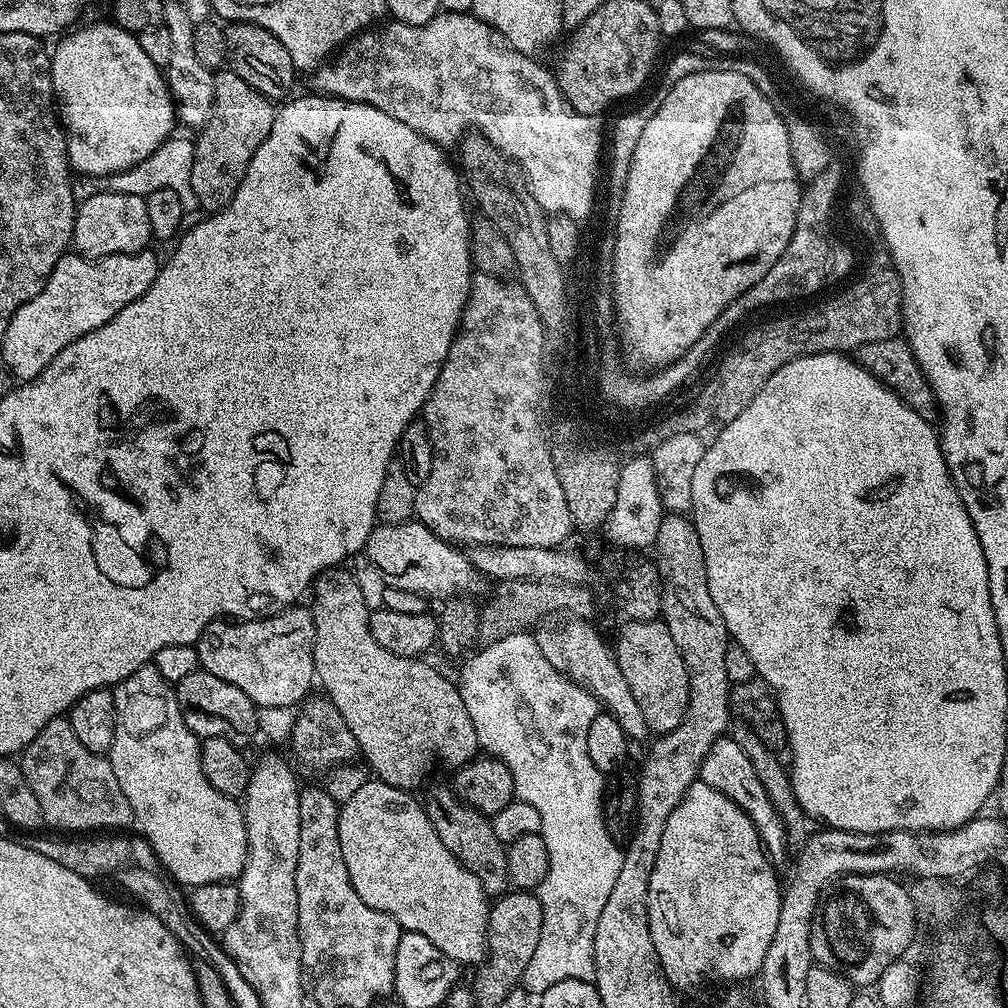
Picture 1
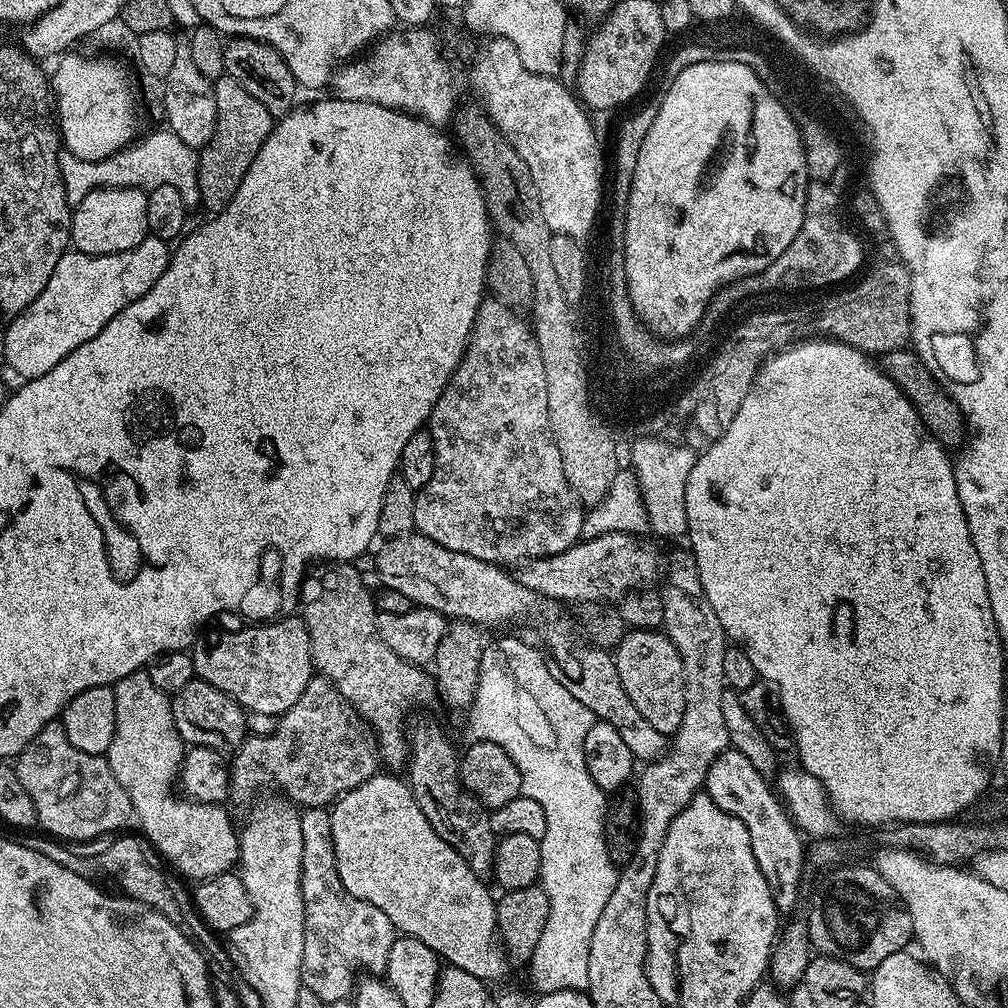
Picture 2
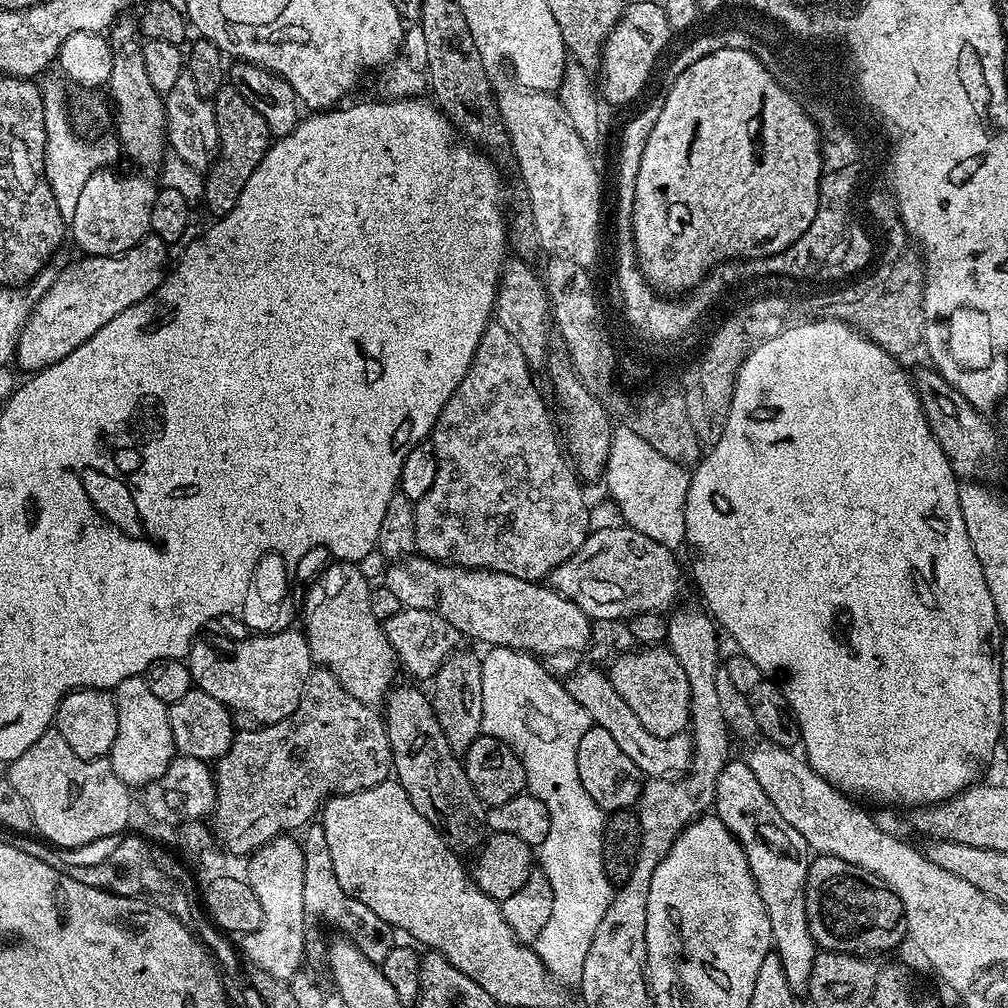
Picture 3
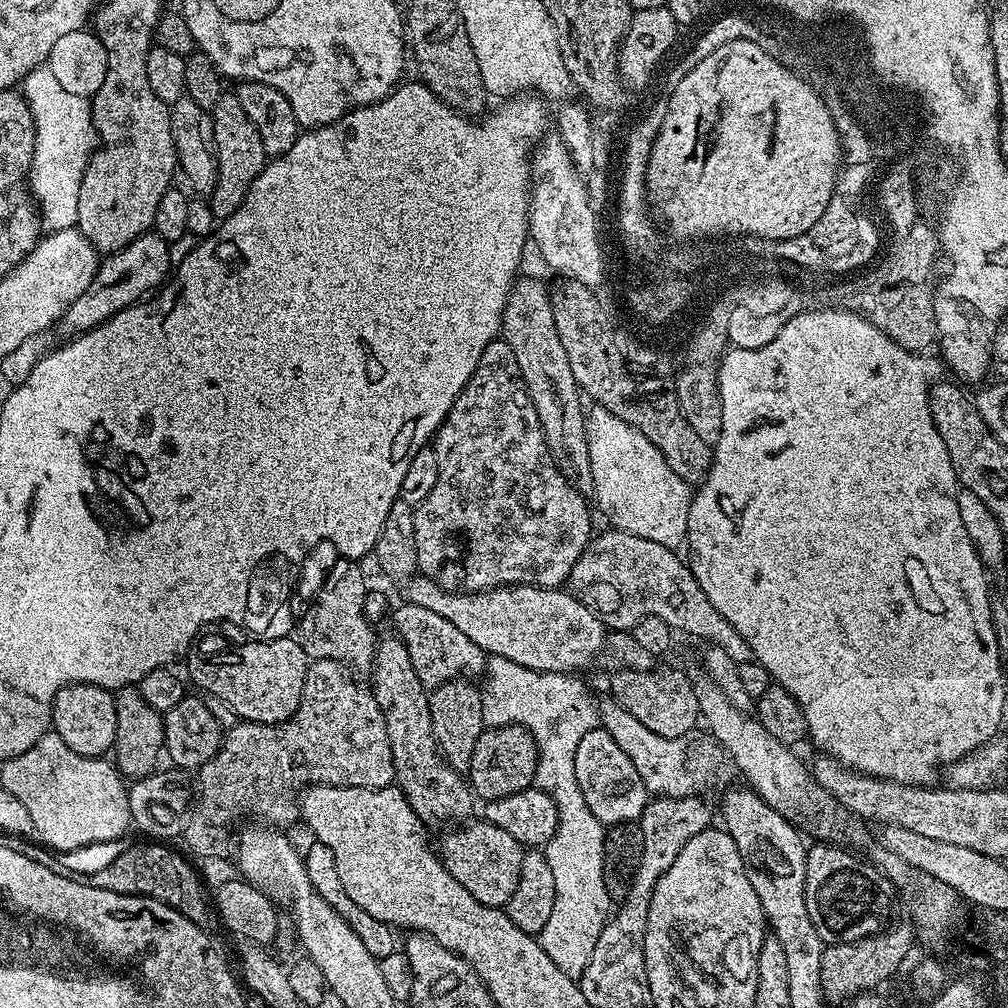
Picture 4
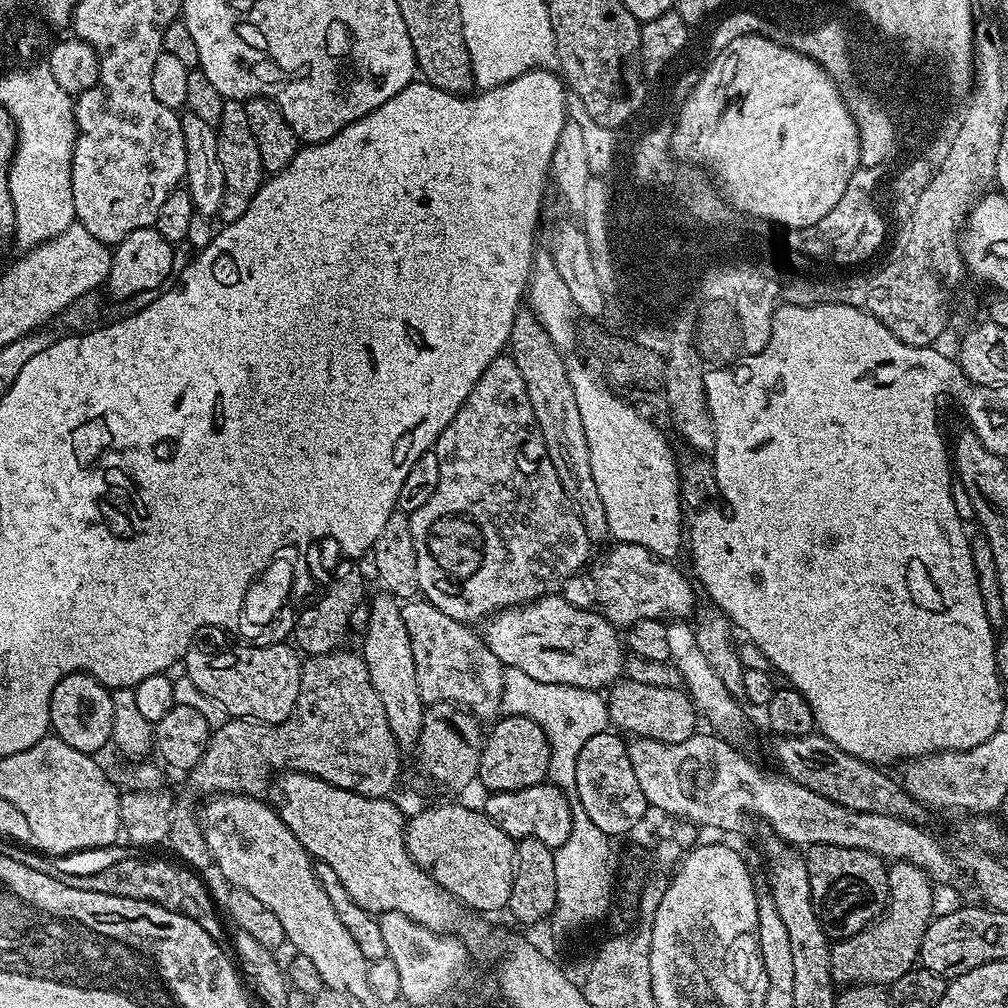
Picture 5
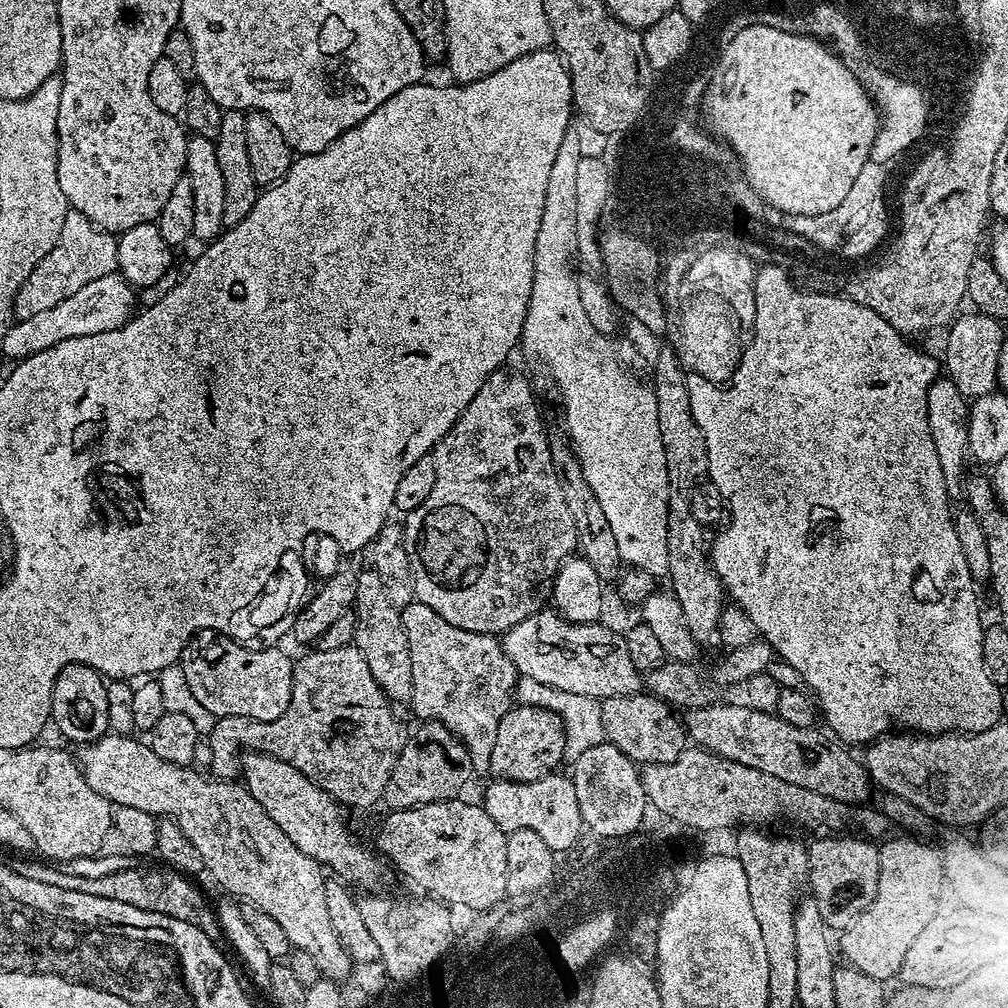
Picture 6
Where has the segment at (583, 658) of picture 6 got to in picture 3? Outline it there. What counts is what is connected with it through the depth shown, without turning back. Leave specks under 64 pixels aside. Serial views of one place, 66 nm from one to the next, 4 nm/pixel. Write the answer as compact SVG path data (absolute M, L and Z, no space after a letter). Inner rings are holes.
M419 554L407 555L388 566L388 573L382 578L382 584L398 598L402 608L430 610L446 618L446 622L450 622L450 626L461 637L469 636L472 640L481 640L484 646L516 648L519 652L531 652L540 658L589 647L593 621L574 602L543 583L514 578L514 574L491 572L485 568L461 568L458 564L429 560L427 556Z

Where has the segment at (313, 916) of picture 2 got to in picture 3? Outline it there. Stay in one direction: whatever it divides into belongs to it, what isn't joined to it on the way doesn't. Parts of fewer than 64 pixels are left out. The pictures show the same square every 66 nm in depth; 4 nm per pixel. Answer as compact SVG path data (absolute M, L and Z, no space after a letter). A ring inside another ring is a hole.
M313 822L303 829L302 847L304 849L304 885L302 886L302 898L304 910L309 917L317 916L328 924L337 928L337 933L351 938L360 945L362 954L370 958L378 965L383 965L386 954L394 946L394 929L390 927L370 906L362 906L354 898L347 896L338 886L338 877L334 874L334 862L330 862L330 845L326 843L324 827L318 822Z

